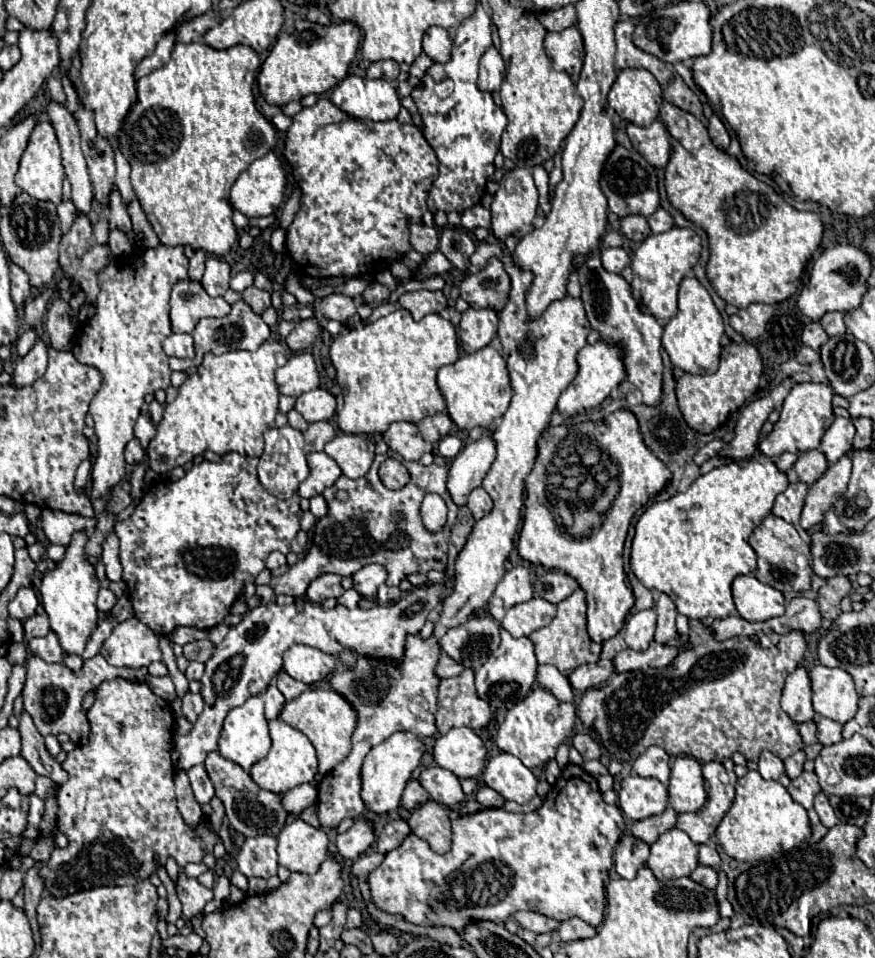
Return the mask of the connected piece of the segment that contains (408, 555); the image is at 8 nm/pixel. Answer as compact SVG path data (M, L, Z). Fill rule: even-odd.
M395 451L377 455L373 461L373 467L361 479L347 479L345 475L341 475L341 479L337 479L333 487L323 491L323 497L327 499L327 505L329 505L329 513L317 521L317 529L313 529L315 531L313 543L311 543L307 555L303 557L303 561L295 565L295 567L303 569L303 573L293 571L295 567L291 567L285 575L271 579L271 589L277 595L285 593L285 595L293 595L293 597L303 597L309 581L313 581L315 577L325 575L325 573L337 573L337 575L347 577L369 563L379 563L387 569L387 573L389 573L387 585L399 585L403 579L407 579L413 573L427 575L433 569L445 571L449 529L457 517L457 505L453 503L453 499L449 497L449 491L447 491L447 475L449 475L449 465L439 467L433 463L429 467L423 467L415 461L405 461ZM387 457L401 461L411 473L411 481L399 491L389 491L377 475L381 461L385 461ZM337 489L347 491L349 499L337 501L335 499ZM425 493L439 493L449 507L449 517L441 531L435 531L435 533L427 531L421 521L419 507L421 507ZM393 511L401 511L403 521L395 521L391 515ZM295 575L303 575L303 577L295 577Z

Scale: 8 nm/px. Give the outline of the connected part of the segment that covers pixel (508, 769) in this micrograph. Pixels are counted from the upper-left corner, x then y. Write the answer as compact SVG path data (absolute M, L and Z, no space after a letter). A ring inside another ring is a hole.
M499 753L497 757L489 759L483 771L483 781L505 799L517 803L529 803L535 797L535 775L509 753Z

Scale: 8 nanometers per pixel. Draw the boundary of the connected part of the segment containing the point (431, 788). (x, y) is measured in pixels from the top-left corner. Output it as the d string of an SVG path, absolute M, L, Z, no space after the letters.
M431 765L429 769L425 769L419 775L419 781L427 789L427 793L431 795L431 799L437 801L437 803L441 803L441 805L455 807L455 805L459 805L459 803L465 801L465 793L463 793L463 789L459 785L459 777L453 775L453 773L449 773L443 767Z

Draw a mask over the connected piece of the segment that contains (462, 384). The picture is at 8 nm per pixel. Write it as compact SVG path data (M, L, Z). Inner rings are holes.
M483 347L475 353L459 357L451 365L441 367L437 373L437 385L447 401L447 413L451 421L459 429L467 429L467 431L473 427L495 425L507 411L513 393L505 357L493 347Z

